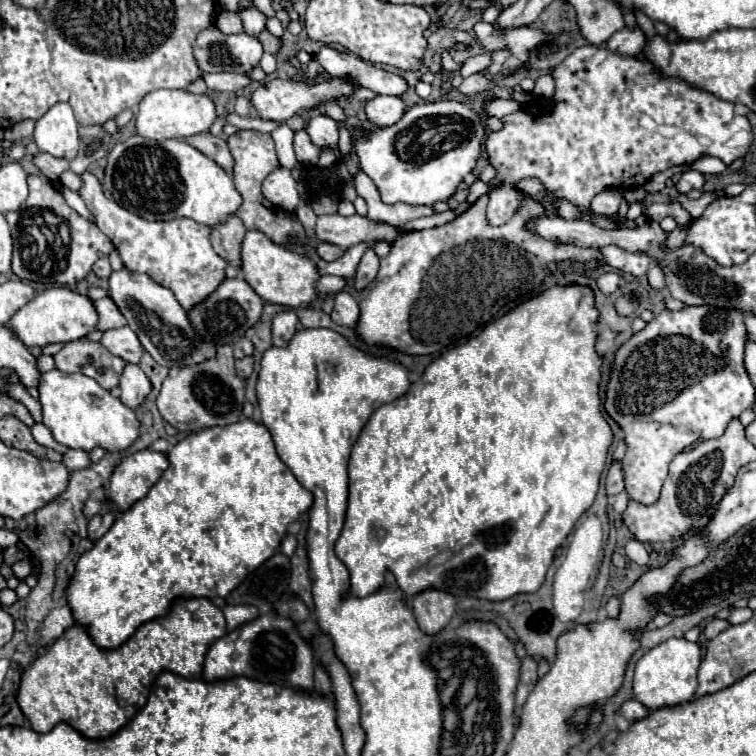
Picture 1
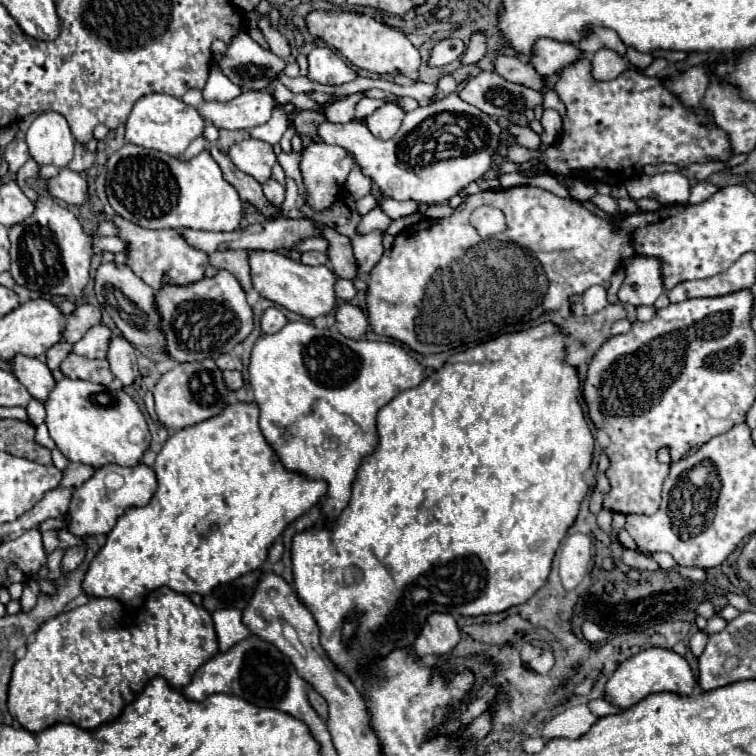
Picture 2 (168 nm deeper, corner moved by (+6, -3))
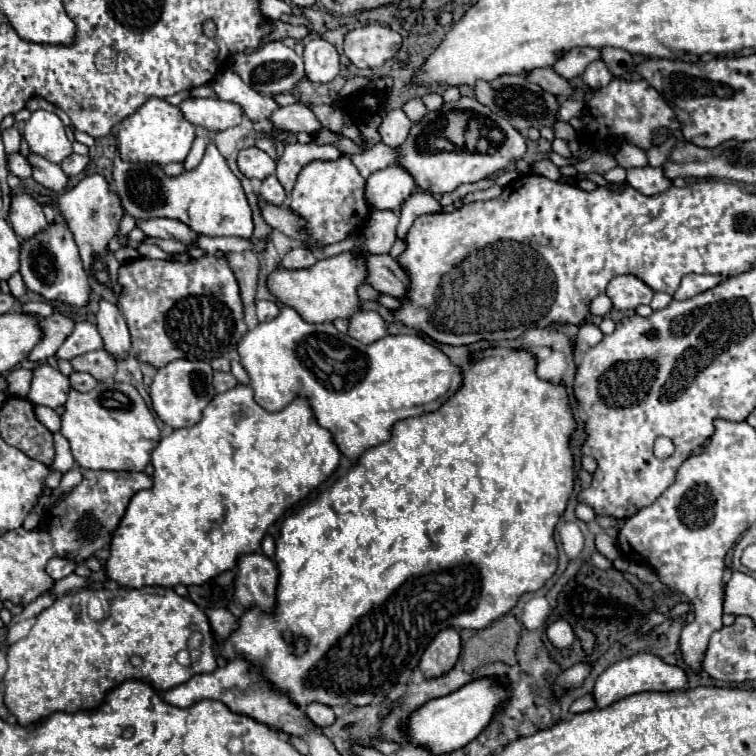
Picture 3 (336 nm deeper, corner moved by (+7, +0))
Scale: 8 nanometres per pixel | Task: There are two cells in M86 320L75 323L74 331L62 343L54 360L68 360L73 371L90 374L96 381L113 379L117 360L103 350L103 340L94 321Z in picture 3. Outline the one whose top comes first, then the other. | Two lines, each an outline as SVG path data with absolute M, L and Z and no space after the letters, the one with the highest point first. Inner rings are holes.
M83 319L75 323L74 331L62 343L54 360L64 359L70 361L76 356L103 348L103 340L98 332L97 325L92 320L90 322L86 322L86 320Z
M99 348L92 352L76 356L70 360L73 366L73 371L90 374L96 381L106 381L106 379L113 379L116 374L116 363L110 354Z

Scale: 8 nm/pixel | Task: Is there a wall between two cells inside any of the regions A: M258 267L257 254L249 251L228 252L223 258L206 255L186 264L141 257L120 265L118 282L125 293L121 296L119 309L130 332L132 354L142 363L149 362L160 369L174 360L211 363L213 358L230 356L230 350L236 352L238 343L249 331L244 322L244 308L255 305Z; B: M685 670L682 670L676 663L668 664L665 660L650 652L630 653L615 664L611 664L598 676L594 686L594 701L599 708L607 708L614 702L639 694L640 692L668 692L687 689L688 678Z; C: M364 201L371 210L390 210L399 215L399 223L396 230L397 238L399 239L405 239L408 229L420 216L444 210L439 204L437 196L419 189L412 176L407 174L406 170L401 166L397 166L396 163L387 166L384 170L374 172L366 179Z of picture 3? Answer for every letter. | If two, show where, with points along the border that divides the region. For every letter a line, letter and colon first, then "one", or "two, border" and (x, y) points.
A: two, border (225, 257), (238, 284), (240, 299), (244, 307)
B: one
C: two, border (417, 187), (403, 202), (399, 214)

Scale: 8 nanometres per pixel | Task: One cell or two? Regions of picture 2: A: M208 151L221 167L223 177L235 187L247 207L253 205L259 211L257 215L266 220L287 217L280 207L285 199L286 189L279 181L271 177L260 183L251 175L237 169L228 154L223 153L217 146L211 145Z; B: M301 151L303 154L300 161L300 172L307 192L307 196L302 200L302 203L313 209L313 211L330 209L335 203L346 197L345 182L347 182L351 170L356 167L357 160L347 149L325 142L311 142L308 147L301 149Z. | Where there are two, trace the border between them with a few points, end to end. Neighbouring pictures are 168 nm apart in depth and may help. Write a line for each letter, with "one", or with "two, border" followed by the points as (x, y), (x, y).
A: two, border (261, 183), (264, 196), (270, 202), (279, 206)
B: one

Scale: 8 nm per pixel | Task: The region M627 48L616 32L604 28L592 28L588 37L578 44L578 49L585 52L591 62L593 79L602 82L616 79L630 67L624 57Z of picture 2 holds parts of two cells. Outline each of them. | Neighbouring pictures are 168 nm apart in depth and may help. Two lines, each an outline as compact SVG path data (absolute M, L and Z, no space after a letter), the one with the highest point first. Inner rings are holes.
M592 28L588 32L588 37L582 39L578 44L578 49L585 52L588 59L603 48L611 49L611 51L618 53L620 57L624 57L628 47L623 44L623 41L620 41L616 32L604 28Z
M607 48L599 49L589 60L591 75L595 81L607 82L616 79L630 67L626 57L620 57L618 53Z

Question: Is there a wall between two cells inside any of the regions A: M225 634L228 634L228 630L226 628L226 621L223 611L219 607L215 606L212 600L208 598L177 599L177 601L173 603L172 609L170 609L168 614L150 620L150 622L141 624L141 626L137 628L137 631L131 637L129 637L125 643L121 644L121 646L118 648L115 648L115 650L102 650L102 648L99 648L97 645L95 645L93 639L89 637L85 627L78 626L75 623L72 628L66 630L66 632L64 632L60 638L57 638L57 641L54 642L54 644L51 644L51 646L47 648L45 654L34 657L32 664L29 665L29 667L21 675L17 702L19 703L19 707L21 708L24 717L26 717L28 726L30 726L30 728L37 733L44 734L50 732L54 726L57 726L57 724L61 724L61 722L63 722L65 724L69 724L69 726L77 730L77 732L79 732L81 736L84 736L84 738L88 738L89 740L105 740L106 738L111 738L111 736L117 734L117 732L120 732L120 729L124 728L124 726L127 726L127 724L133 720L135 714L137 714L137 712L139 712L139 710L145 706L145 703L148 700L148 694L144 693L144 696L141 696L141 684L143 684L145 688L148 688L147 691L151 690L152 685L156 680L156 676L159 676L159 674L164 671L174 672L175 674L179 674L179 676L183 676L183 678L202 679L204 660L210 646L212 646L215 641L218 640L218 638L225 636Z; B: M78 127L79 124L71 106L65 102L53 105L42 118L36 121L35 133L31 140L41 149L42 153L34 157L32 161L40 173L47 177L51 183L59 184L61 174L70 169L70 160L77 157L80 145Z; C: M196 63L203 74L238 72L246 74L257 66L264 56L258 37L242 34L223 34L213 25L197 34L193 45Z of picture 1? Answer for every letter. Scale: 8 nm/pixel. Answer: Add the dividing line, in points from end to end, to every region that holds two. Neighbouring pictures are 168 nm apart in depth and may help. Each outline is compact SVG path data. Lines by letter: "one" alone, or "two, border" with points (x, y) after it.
A: one
B: two, border (42, 152), (64, 157), (69, 161)
C: one

